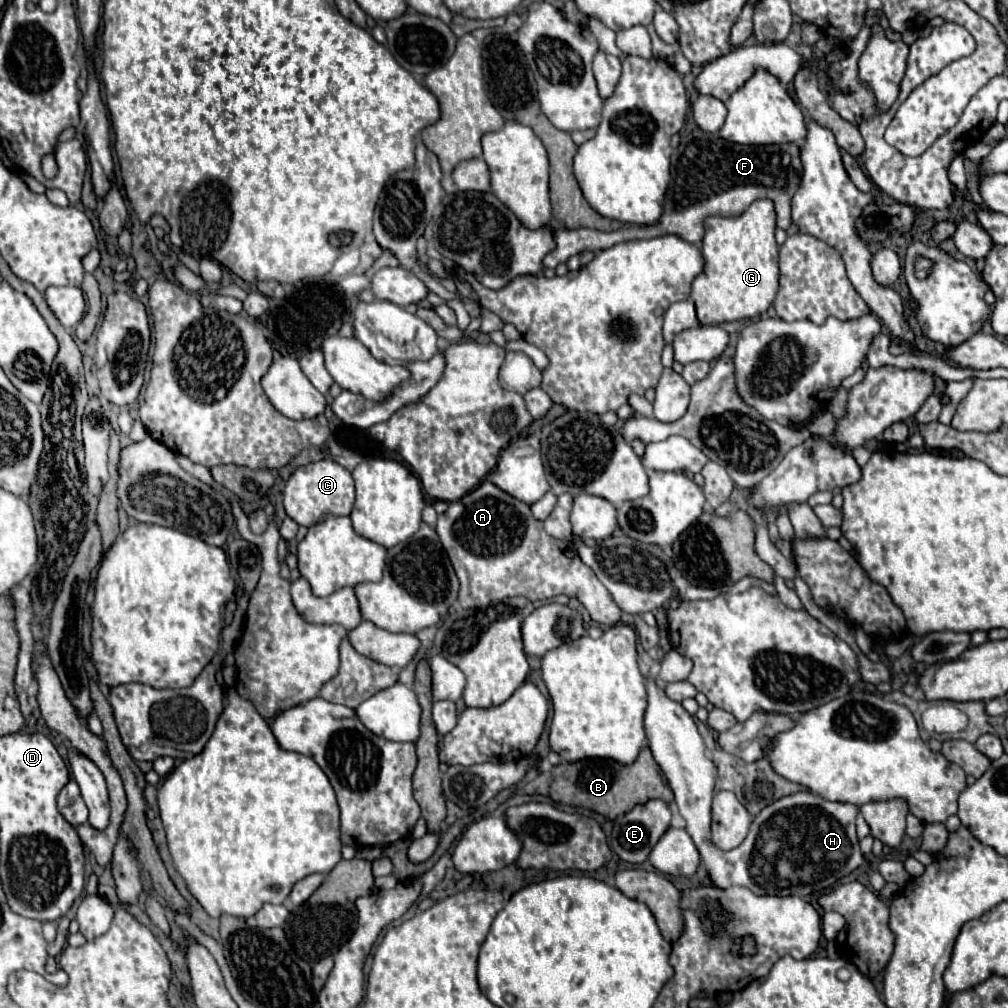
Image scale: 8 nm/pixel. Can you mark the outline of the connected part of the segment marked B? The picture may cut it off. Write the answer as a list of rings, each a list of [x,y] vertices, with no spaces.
[[[643,748],[637,756],[637,760],[631,766],[621,766],[613,760],[583,760],[583,762],[563,762],[555,766],[549,776],[545,776],[545,796],[549,796],[557,804],[567,806],[581,806],[587,810],[593,810],[597,814],[603,814],[605,818],[615,818],[619,814],[629,812],[637,804],[645,804],[649,798],[661,798],[665,802],[673,802],[673,792],[661,774],[661,768],[651,756],[649,748]]]

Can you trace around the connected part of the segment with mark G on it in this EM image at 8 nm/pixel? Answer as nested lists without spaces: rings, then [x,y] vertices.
[[[767,198],[755,200],[741,216],[707,218],[705,238],[703,238],[705,270],[691,284],[691,300],[695,302],[699,322],[701,324],[723,324],[723,322],[735,322],[735,320],[765,314],[777,294],[777,278],[779,278],[777,252],[779,252],[779,246],[775,242],[775,208],[773,208],[773,202],[769,202]]]

